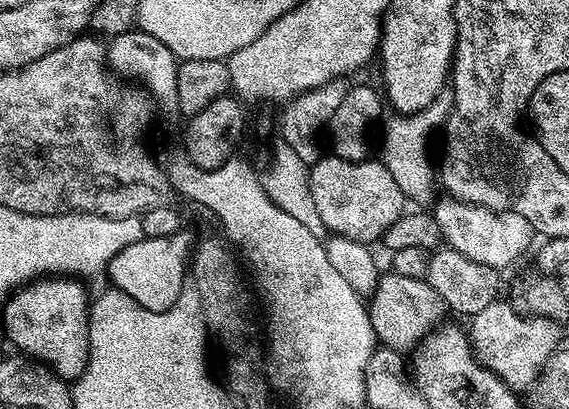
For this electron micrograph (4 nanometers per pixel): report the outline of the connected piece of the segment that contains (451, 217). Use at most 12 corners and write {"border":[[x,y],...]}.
{"border":[[452,196],[435,209],[448,249],[502,268],[529,242],[527,220]]}

